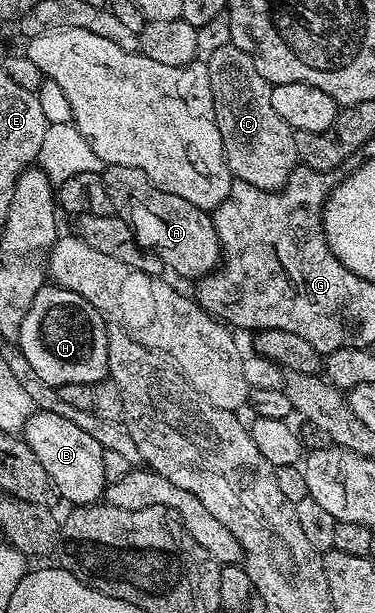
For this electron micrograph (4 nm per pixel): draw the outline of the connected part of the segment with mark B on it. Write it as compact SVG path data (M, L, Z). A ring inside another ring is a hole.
M35 409L32 416L28 416L28 424L20 431L21 437L25 438L28 448L32 448L36 460L48 472L50 481L54 483L55 491L63 494L68 501L74 502L75 507L95 505L105 495L107 488L106 477L104 476L103 448L88 432L83 432L72 420L64 420L64 416L56 416L56 412Z

